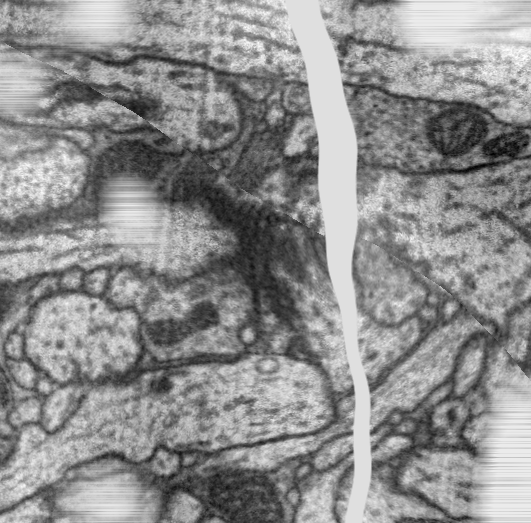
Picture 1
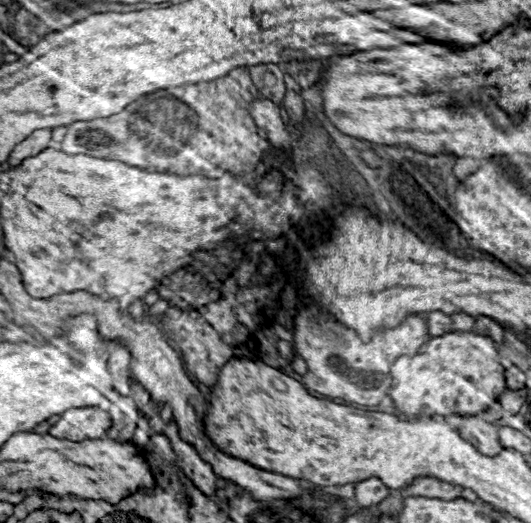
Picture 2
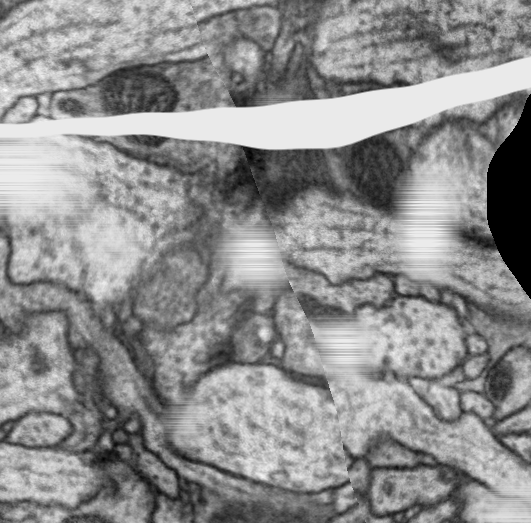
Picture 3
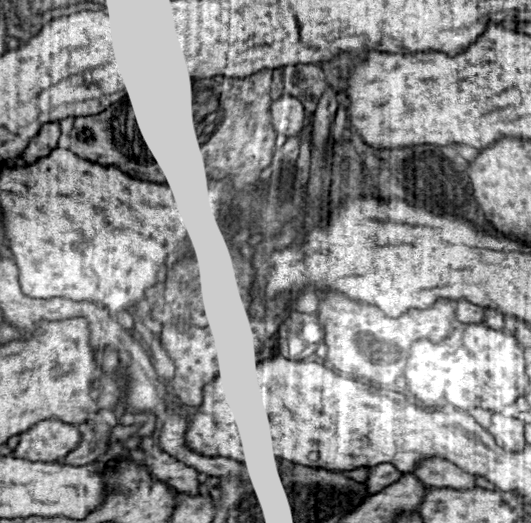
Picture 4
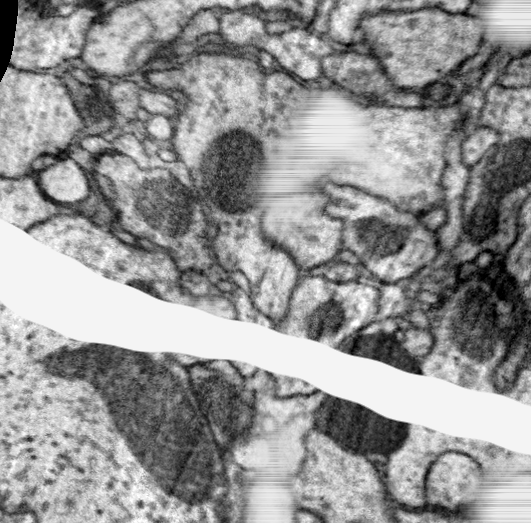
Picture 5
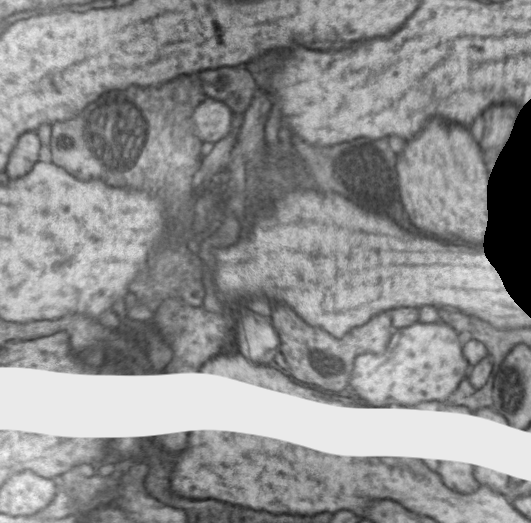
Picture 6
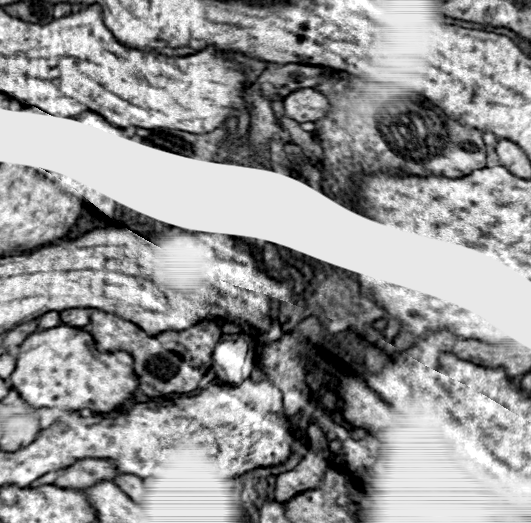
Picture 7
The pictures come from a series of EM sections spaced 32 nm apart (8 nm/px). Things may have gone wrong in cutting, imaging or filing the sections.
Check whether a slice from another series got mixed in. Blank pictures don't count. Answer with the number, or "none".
5

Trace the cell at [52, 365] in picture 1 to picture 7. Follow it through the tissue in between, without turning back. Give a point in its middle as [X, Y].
[57, 370]

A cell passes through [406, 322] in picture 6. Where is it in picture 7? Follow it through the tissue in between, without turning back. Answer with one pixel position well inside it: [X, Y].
[77, 317]

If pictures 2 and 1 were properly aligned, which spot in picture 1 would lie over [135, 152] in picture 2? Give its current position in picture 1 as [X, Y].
[478, 155]

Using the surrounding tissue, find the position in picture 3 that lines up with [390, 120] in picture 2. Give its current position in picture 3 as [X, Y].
[360, 57]

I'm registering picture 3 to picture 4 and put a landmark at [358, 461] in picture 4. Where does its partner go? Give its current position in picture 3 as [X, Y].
[327, 482]

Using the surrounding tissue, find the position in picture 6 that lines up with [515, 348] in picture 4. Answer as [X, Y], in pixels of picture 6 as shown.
[450, 333]

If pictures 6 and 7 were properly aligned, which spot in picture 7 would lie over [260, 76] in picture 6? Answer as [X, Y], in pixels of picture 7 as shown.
[250, 74]

